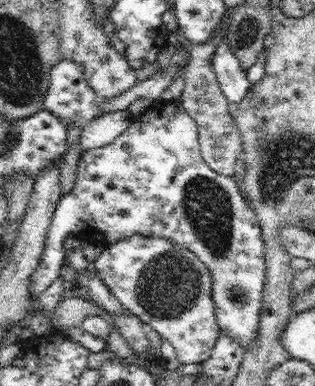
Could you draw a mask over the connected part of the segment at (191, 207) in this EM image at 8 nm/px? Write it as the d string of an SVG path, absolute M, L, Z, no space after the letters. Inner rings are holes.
M179 100L168 101L165 106L148 108L134 116L131 125L113 143L84 151L77 166L73 189L56 205L49 225L45 249L39 267L31 275L29 290L33 299L38 297L57 279L65 261L64 241L67 235L83 233L94 241L113 245L119 239L138 233L151 237L166 237L169 241L192 251L212 275L212 298L215 318L221 333L233 338L247 350L258 339L261 318L261 293L265 285L265 248L261 226L254 209L243 198L233 176L223 176L213 171L202 158L196 121L183 110Z

